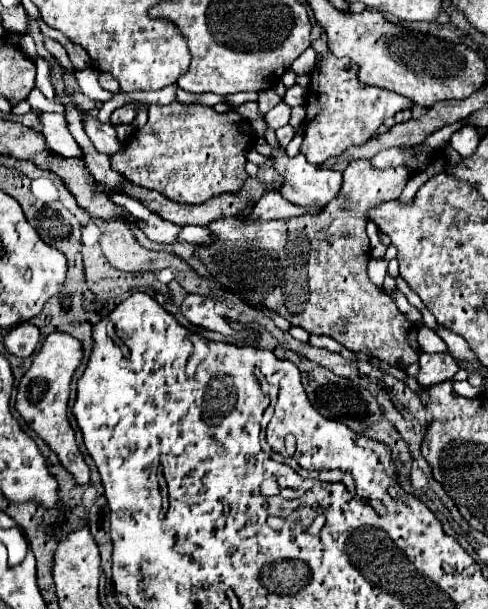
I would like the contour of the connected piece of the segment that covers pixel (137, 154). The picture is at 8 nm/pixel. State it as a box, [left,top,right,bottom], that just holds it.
[110,102,254,204]

